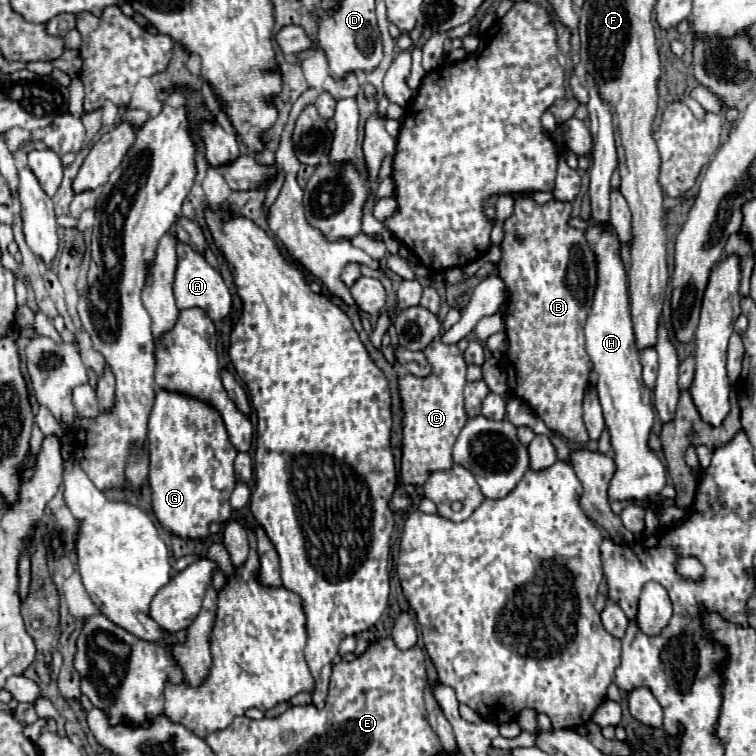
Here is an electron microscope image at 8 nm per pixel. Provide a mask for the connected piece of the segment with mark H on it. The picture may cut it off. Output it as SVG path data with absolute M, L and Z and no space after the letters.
M593 223L587 229L587 241L597 255L597 289L593 297L593 307L585 325L585 345L593 361L593 369L599 373L597 393L603 407L605 425L611 433L611 447L615 451L615 475L609 483L609 501L635 499L649 505L655 515L661 515L665 497L661 495L667 483L667 469L661 459L649 449L649 433L653 427L653 405L651 389L645 387L641 377L641 363L635 345L633 323L629 317L629 293L627 277L619 259L617 235L613 227Z

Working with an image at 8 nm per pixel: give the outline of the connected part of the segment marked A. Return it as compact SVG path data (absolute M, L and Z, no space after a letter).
M177 243L177 273L175 273L175 283L173 283L173 293L179 309L189 309L189 307L201 307L205 313L213 319L219 321L229 315L231 311L231 293L227 285L223 283L223 277L217 269L213 269L205 257L191 249L187 243Z

